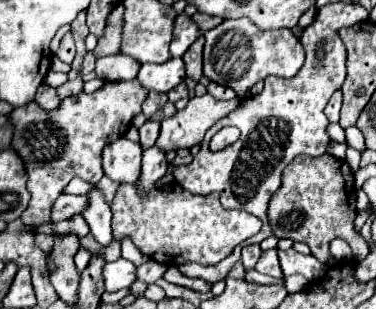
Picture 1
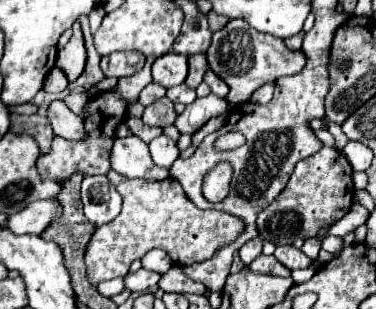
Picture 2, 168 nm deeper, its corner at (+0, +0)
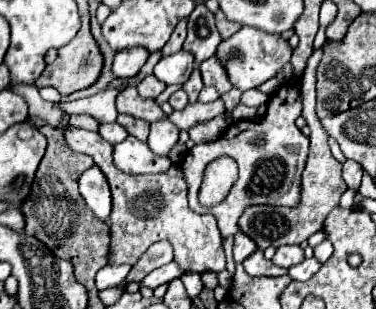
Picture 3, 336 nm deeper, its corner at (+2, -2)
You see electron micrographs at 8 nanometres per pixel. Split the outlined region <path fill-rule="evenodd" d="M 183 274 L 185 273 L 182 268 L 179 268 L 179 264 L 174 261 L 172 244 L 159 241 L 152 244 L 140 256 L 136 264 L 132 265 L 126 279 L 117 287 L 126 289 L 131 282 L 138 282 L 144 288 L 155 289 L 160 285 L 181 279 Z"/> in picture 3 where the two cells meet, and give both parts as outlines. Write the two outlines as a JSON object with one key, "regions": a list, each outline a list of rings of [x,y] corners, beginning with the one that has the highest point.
{"regions":[[[[167,241],[154,243],[140,256],[136,264],[132,265],[132,269],[127,274],[126,279],[118,284],[117,287],[126,289],[131,282],[141,283],[142,279],[150,272],[156,270],[156,268],[161,268],[165,264],[170,264],[172,261],[174,261],[172,244]]],[[[176,261],[165,264],[161,268],[156,268],[146,275],[141,281],[141,286],[144,288],[155,289],[160,285],[168,284],[176,279],[181,279],[185,274],[182,268],[179,268],[179,264]]]]}

